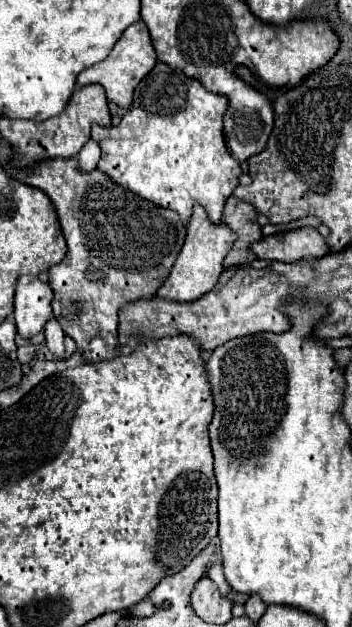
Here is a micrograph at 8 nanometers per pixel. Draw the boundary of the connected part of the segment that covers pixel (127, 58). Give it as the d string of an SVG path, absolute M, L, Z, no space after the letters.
M142 20L134 22L132 26L128 26L124 30L124 34L120 36L120 40L116 42L116 46L112 48L112 52L108 54L106 60L102 60L100 64L94 64L86 70L82 70L78 74L76 84L78 86L88 86L88 84L100 84L106 90L106 96L110 102L118 104L120 108L128 108L132 104L132 94L134 88L140 84L140 80L156 66L156 52L154 46L150 42L150 34L148 28Z

